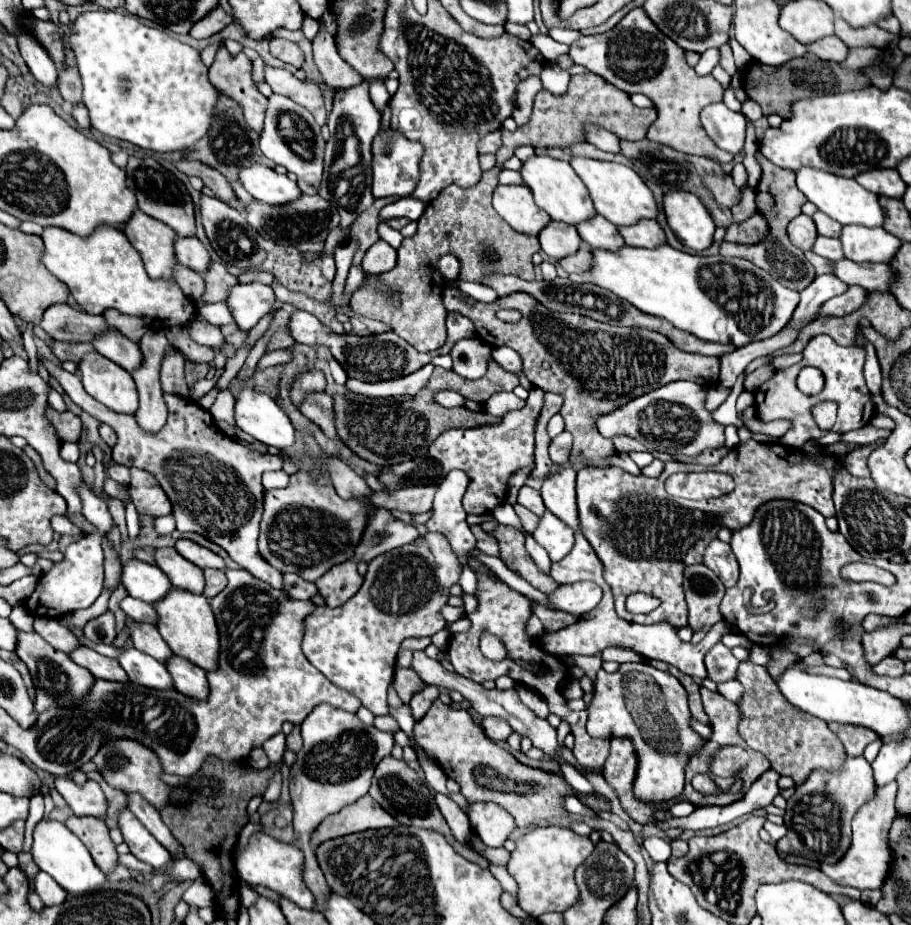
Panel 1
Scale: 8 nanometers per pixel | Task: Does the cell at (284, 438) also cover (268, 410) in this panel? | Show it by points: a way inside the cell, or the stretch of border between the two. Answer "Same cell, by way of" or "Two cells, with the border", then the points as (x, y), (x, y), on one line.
Same cell, by way of (278, 424)

